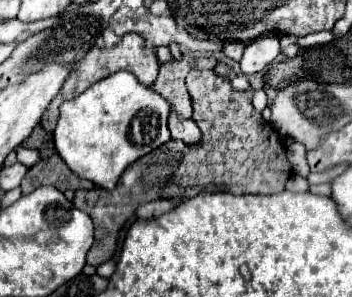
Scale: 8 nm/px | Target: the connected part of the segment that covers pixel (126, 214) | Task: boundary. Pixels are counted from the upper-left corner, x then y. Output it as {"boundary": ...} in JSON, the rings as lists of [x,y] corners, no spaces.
{"boundary":[[[191,71],[187,77],[187,91],[193,101],[193,119],[202,132],[197,147],[183,141],[169,141],[167,145],[135,161],[123,173],[113,191],[99,187],[91,191],[75,191],[73,205],[89,213],[95,223],[95,243],[87,253],[89,265],[99,267],[101,263],[113,259],[117,237],[123,225],[135,215],[139,205],[159,199],[169,183],[181,187],[221,185],[223,191],[231,191],[235,195],[279,193],[285,189],[287,179],[293,175],[285,155],[285,145],[281,143],[279,135],[273,135],[271,125],[263,121],[261,113],[255,111],[251,103],[255,93],[253,87],[237,91],[231,87],[229,79],[217,75],[215,71]]]}

